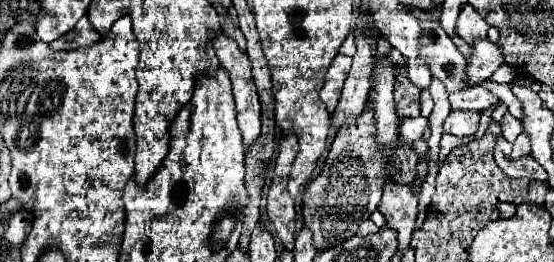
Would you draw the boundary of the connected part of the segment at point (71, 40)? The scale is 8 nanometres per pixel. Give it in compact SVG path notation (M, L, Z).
M83 16L73 30L69 30L65 36L57 38L53 44L49 44L55 50L73 50L73 48L85 48L91 46L95 42L101 40L101 34L97 34L97 30L91 26L89 18Z

